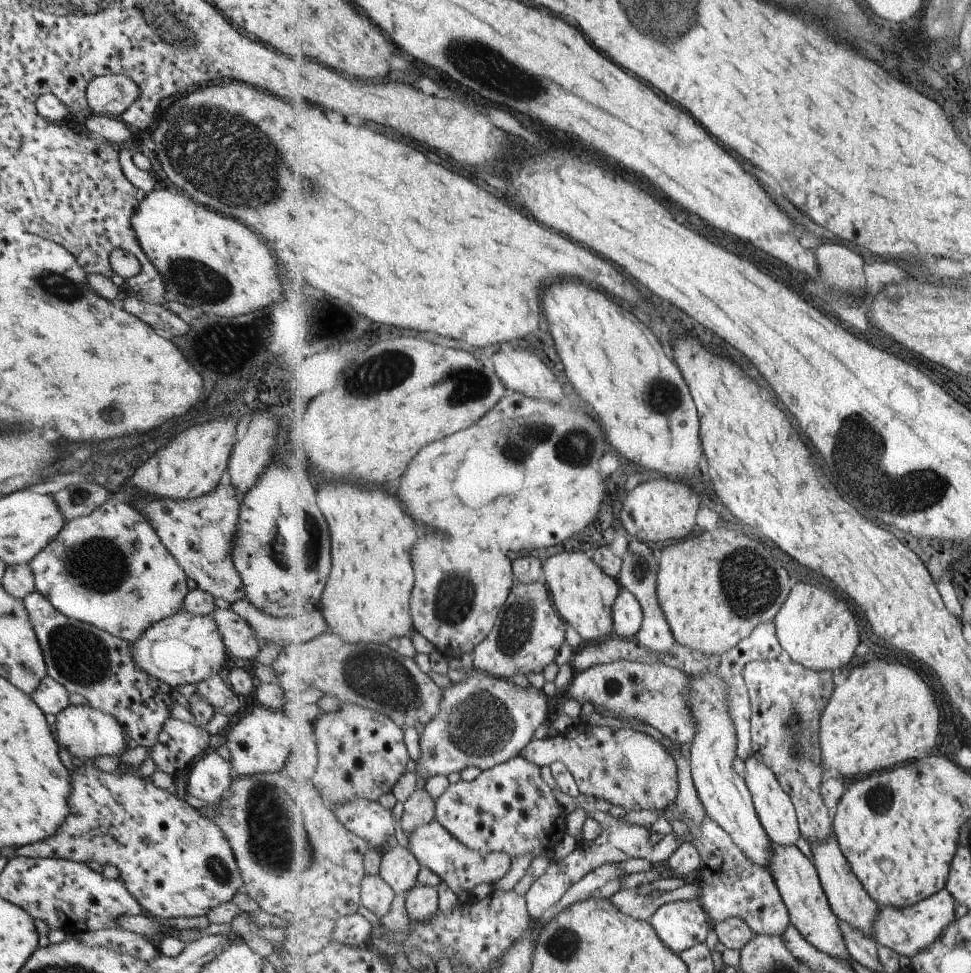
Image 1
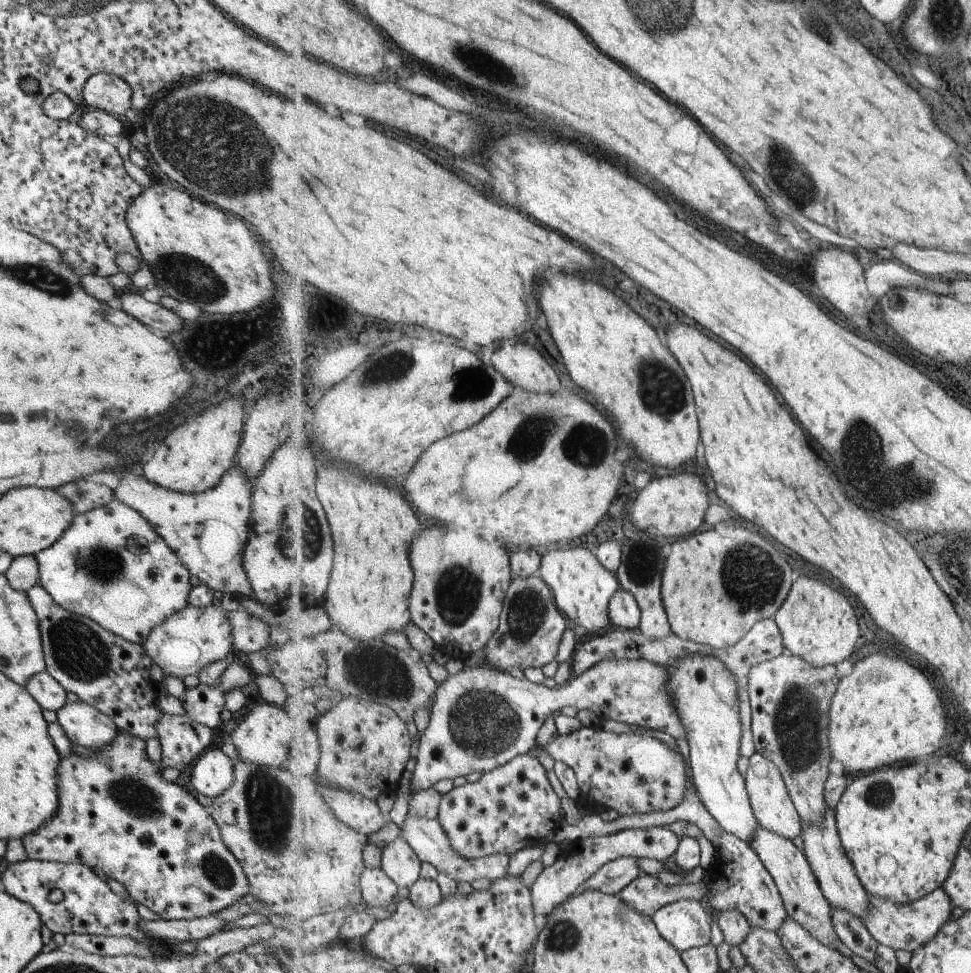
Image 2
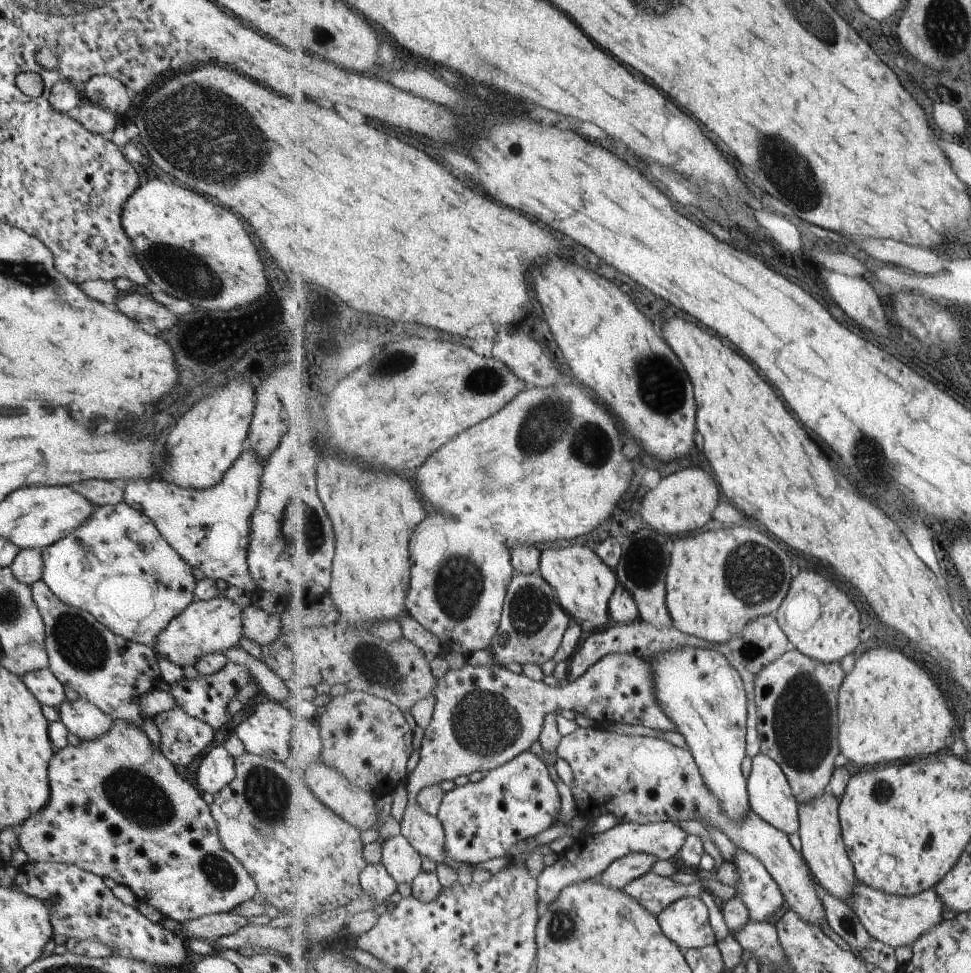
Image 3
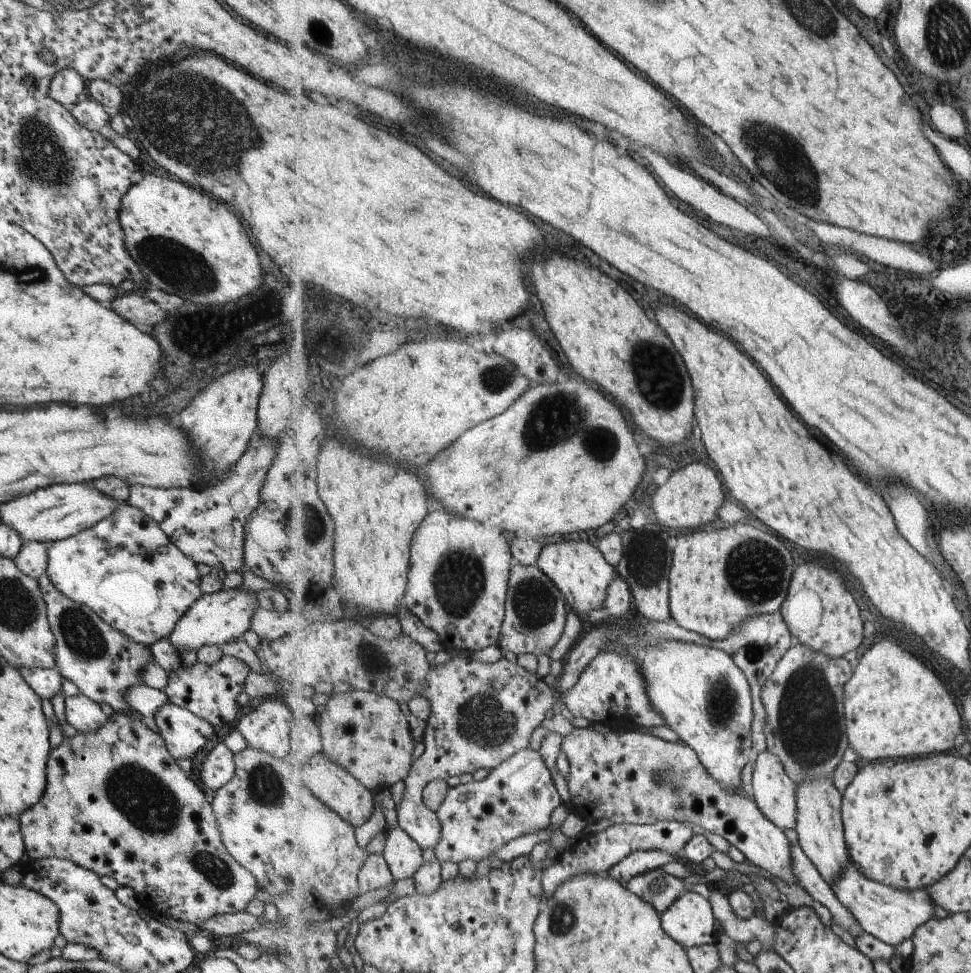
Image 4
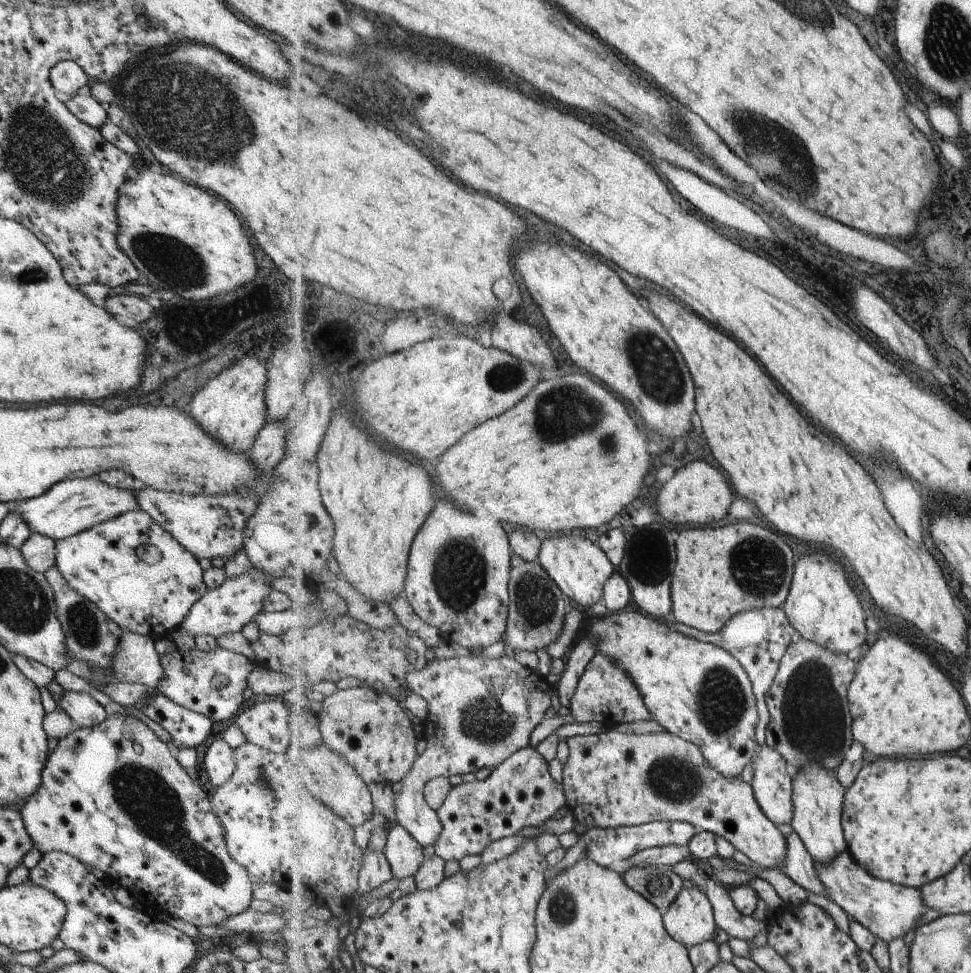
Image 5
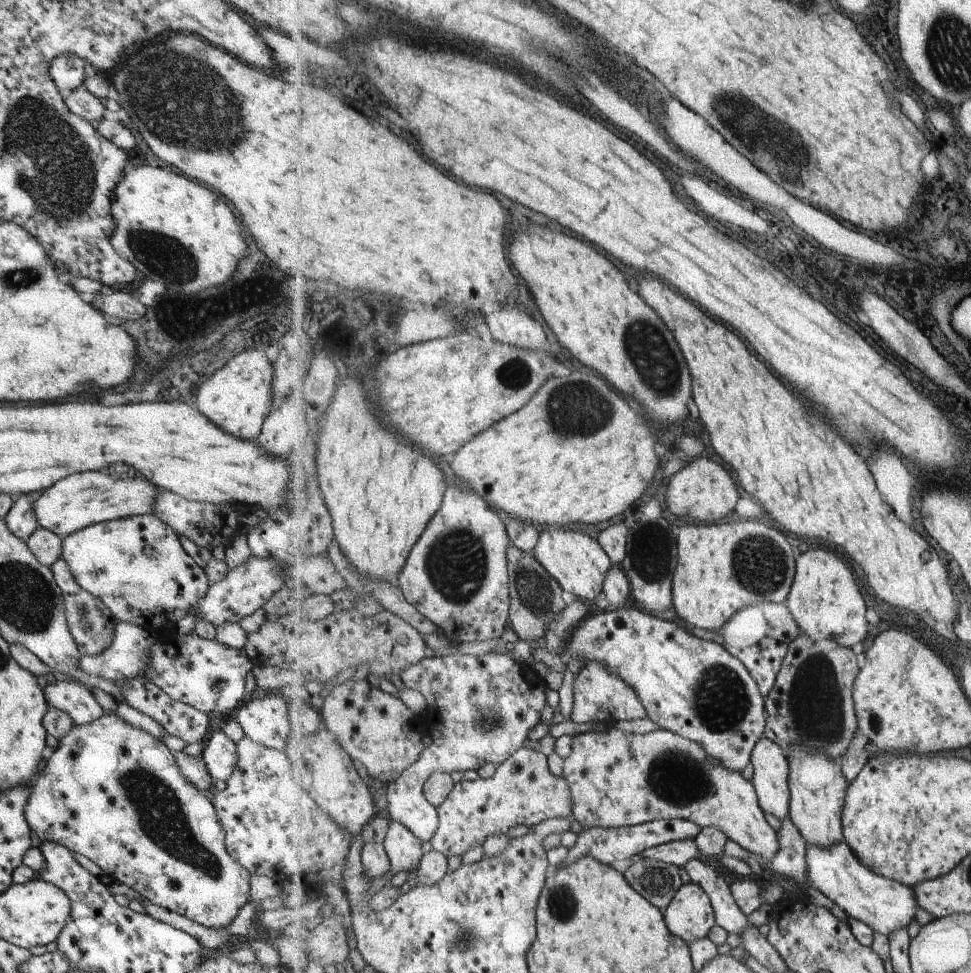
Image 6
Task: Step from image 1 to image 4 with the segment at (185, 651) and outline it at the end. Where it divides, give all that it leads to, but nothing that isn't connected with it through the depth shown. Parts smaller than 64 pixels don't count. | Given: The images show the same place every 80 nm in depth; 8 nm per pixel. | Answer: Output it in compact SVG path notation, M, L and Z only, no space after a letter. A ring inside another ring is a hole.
M234 587L202 594L177 620L166 640L175 648L177 654L180 654L179 650L182 648L196 651L203 645L219 647L220 644L241 638L243 632L250 628L250 618L258 608L255 593L250 592L249 589Z

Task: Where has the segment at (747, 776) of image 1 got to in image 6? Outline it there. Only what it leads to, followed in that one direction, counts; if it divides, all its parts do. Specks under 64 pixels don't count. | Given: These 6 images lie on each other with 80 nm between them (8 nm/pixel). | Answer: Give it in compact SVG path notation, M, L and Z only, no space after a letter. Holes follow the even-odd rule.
M763 736L752 752L752 766L754 775L752 783L756 788L761 808L783 821L790 816L790 804L792 792L790 789L790 762L788 754L773 742L770 738Z

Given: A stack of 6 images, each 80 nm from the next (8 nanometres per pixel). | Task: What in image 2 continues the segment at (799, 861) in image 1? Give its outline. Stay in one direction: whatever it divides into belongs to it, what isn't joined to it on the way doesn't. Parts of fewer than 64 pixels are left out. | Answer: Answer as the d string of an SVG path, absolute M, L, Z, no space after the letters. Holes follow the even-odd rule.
M761 824L752 836L750 846L761 857L764 865L776 880L781 896L784 896L784 905L788 909L789 916L800 922L814 937L817 937L817 940L837 949L839 946L837 943L841 940L835 930L832 917L833 906L824 895L806 854L788 838L771 832Z

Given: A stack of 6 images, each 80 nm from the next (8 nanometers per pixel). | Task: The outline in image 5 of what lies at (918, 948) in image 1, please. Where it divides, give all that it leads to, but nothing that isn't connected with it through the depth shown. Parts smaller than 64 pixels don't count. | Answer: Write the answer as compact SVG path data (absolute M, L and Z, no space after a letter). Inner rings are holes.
M849 850L831 863L815 862L820 879L826 892L847 915L868 928L876 938L881 937L886 943L905 936L908 930L915 930L918 919L927 910L922 892L915 887L906 887L867 872Z

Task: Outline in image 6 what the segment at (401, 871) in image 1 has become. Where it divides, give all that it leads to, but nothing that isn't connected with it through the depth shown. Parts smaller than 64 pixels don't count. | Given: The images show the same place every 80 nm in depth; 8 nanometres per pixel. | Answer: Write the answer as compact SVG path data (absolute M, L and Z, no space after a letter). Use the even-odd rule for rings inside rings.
M391 821L390 829L384 842L392 862L391 874L418 867L423 853L423 841L406 825Z

